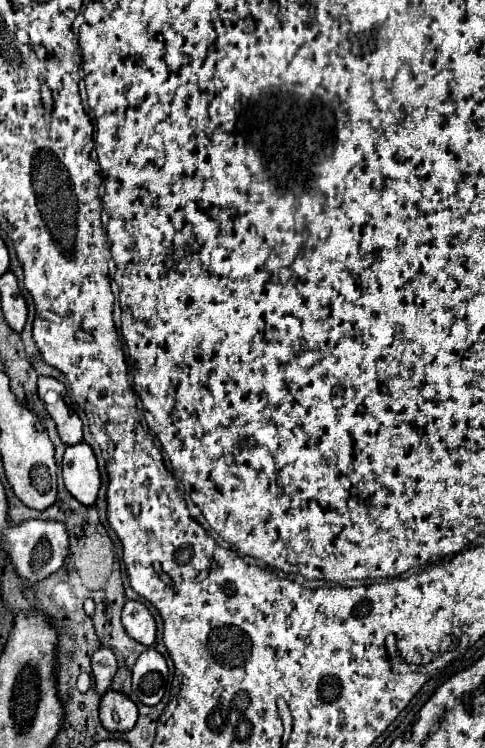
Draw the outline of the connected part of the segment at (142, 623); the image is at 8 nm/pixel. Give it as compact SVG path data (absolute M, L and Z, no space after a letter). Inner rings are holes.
M129 600L123 608L123 626L127 634L139 644L151 646L155 642L155 636L157 636L155 618L145 604Z

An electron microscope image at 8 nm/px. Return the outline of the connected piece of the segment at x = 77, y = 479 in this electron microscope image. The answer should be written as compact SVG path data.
M85 442L69 446L61 470L65 486L73 494L73 498L77 498L85 506L93 506L101 488L101 472L97 468L93 448Z

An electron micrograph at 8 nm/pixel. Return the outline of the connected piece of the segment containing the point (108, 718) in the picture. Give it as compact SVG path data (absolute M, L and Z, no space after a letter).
M107 690L101 696L101 704L99 704L99 716L101 722L107 730L115 732L127 732L135 726L137 722L137 706L135 702L125 696L123 692L117 690Z

